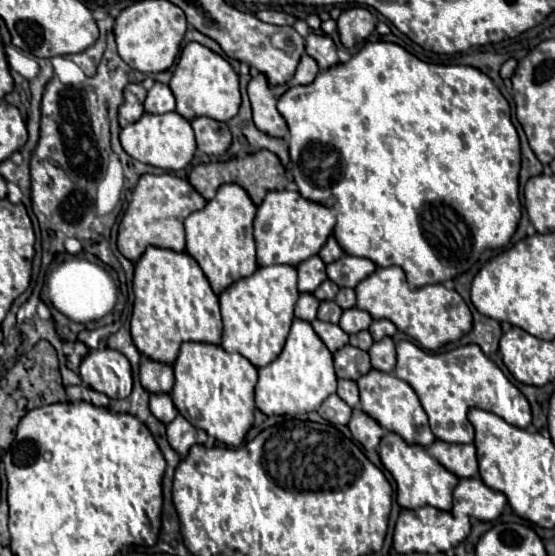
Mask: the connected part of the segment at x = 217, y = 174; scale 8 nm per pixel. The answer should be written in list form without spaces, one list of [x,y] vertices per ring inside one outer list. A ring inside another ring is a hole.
[[[262,149],[262,151],[250,153],[250,155],[246,155],[246,157],[232,157],[232,159],[228,159],[228,161],[216,161],[216,163],[200,163],[200,165],[196,165],[196,167],[190,171],[188,181],[190,181],[190,183],[198,189],[198,193],[202,193],[202,197],[206,197],[206,199],[212,199],[212,197],[216,195],[216,189],[218,189],[220,185],[224,185],[224,183],[238,183],[238,185],[242,185],[242,187],[248,191],[250,199],[252,199],[256,205],[260,205],[262,199],[264,199],[264,195],[266,195],[268,191],[284,189],[288,179],[286,179],[286,171],[284,171],[284,167],[282,167],[278,155],[272,153],[272,151]]]

